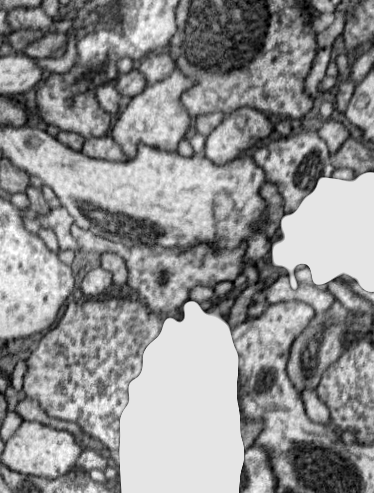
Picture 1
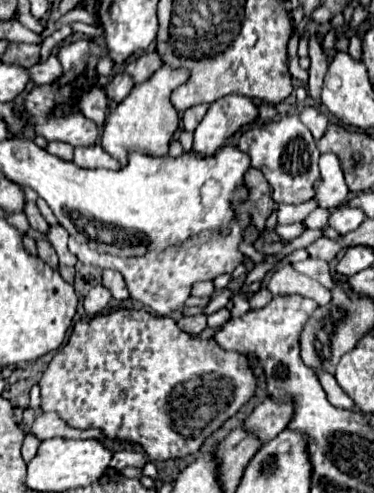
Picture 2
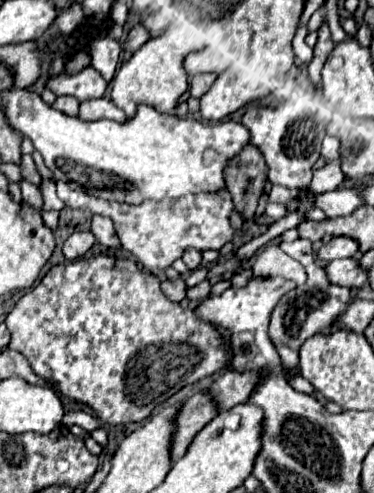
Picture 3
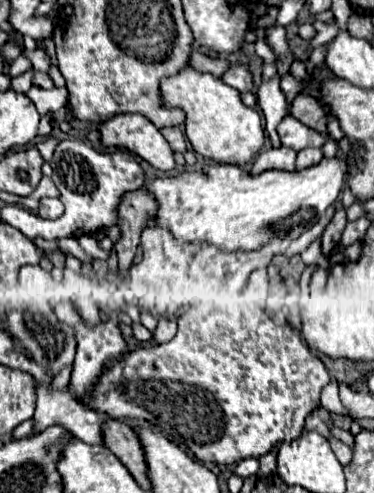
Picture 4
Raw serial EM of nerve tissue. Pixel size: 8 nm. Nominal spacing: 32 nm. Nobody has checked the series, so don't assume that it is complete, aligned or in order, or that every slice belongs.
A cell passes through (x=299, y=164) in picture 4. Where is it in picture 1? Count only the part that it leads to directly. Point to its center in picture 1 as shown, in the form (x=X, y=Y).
(x=73, y=141)

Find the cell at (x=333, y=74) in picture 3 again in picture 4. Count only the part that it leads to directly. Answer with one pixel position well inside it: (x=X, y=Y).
(x=11, y=121)

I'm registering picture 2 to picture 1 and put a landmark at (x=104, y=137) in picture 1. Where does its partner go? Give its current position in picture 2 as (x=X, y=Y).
(x=92, y=144)

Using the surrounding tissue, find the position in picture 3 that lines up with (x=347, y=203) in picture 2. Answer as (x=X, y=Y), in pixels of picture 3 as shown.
(x=342, y=188)

